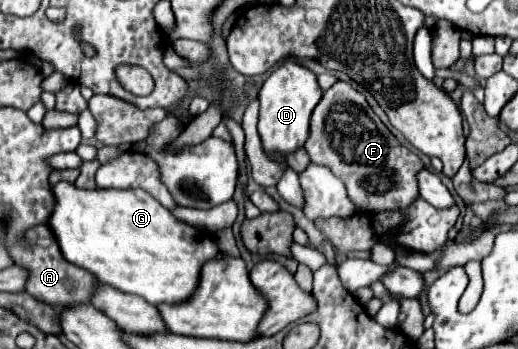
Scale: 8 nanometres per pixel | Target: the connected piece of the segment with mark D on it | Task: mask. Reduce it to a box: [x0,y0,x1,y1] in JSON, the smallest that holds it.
[258,58,322,156]

